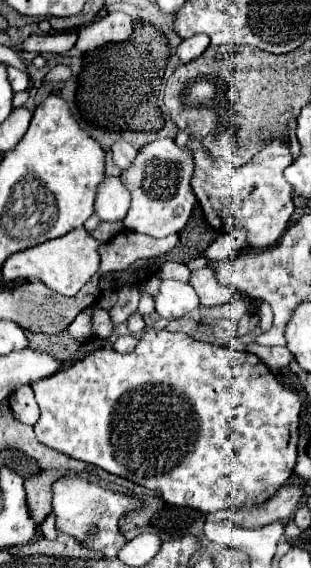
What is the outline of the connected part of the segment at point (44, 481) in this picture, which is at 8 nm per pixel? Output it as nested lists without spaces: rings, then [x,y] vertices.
[[[44,470],[38,474],[32,474],[24,480],[26,490],[26,502],[32,514],[32,520],[40,526],[44,518],[52,512],[52,482],[60,478],[60,470]]]

